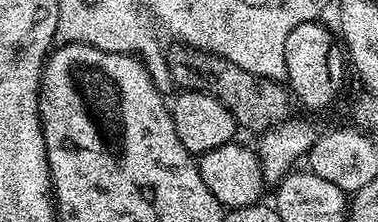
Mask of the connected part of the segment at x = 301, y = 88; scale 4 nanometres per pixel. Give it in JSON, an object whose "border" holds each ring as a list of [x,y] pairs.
{"border":[[[322,21],[296,25],[296,29],[288,33],[288,41],[284,41],[285,82],[293,98],[297,102],[299,99],[310,111],[328,106],[337,97],[342,87],[342,63],[344,67],[343,48],[335,32],[333,35]]]}

